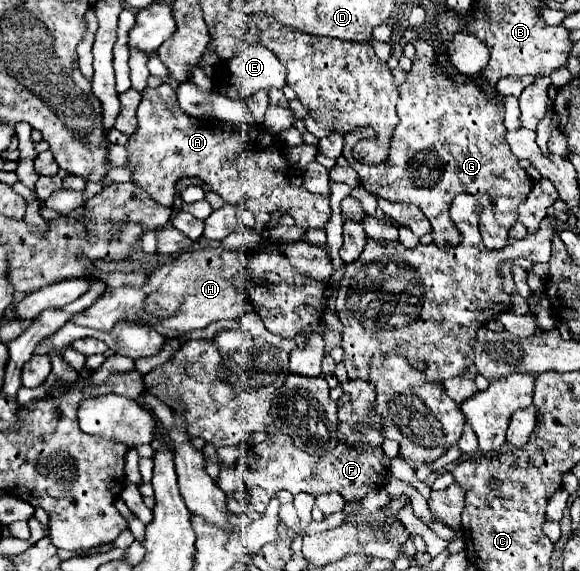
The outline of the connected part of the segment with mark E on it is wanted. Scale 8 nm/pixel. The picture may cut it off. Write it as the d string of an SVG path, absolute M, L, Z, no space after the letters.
M262 44L244 46L228 64L226 64L232 82L240 88L242 96L252 96L258 90L284 88L286 68Z

